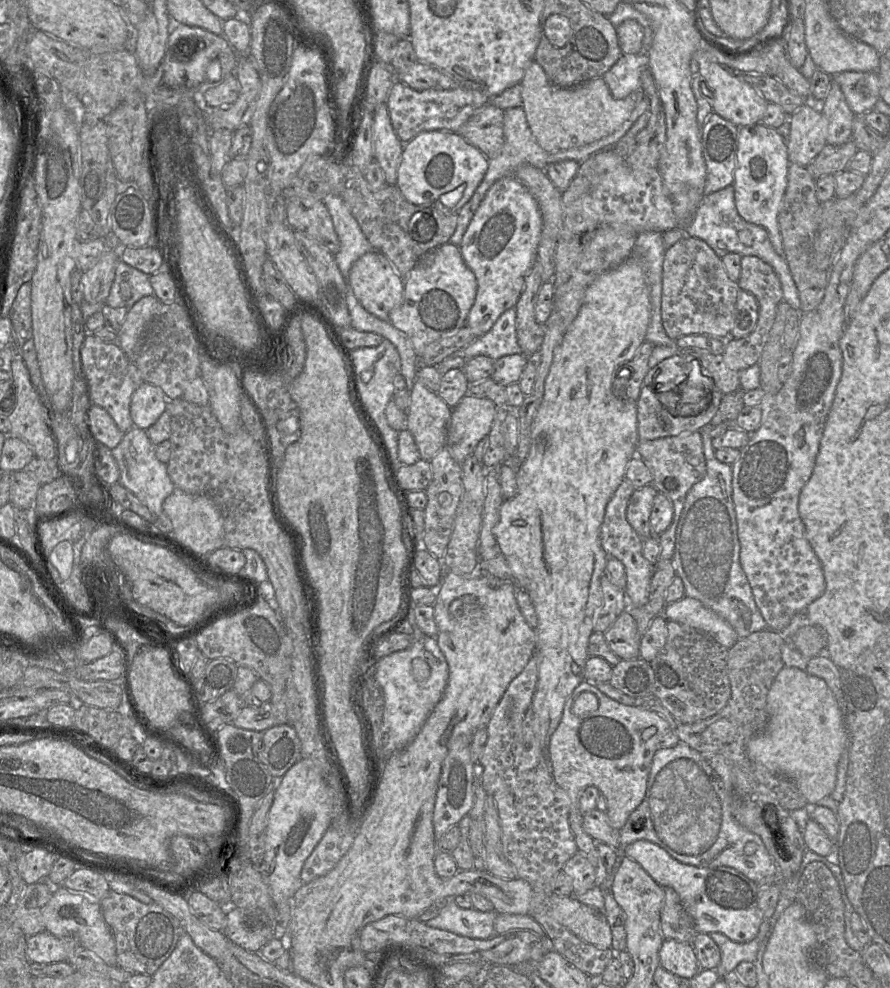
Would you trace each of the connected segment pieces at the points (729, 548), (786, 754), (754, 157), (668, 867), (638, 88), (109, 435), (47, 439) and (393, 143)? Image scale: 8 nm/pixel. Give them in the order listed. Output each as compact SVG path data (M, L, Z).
M709 423L699 430L703 440L707 472L705 477L694 484L686 495L676 528L672 566L676 576L683 581L685 596L697 599L724 619L734 629L737 638L740 639L754 632L766 630L768 626L755 603L751 586L740 563L740 542L732 498L733 470L731 465L724 464L715 458L716 450L712 446L713 438L709 435L713 427Z
M784 667L776 676L767 697L768 721L764 729L756 734L747 745L747 755L751 761L777 775L788 778L807 800L808 805L829 796L836 784L837 767L846 744L844 716L837 701L819 677L795 667Z
M762 123L739 127L736 167L734 170L735 205L746 222L764 227L775 251L784 258L778 214L788 184L788 157L785 139L774 128Z
M638 840L619 848L625 857L638 864L663 888L673 888L693 920L697 933L721 933L735 942L755 939L764 920L760 907L761 887L734 868L698 867L674 859L667 851L649 841Z
M645 52L623 55L602 77L612 96L617 99L637 94L635 111L644 99L640 75L649 68L648 63L649 57Z
M91 405L87 417L90 433L97 444L113 449L121 442L125 433L117 427L106 410L97 405Z
M16 356L11 364L11 379L17 390L17 403L8 415L11 429L8 436L14 436L26 442L34 451L35 456L46 461L58 461L58 450L50 427L50 411L42 403L41 396L35 389L27 366L21 356Z
M386 104L376 106L373 115L372 145L375 161L382 168L389 185L396 185L404 143L395 133Z

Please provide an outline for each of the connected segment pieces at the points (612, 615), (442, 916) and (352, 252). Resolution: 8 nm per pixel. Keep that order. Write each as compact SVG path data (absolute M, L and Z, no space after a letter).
M605 575L601 578L601 604L593 613L594 632L604 633L627 608L624 589L619 589L609 582Z
M449 901L435 918L425 923L468 938L488 939L495 934L493 923L496 915L495 911L463 909L454 901Z
M335 195L323 199L339 237L340 246L334 254L341 273L347 277L354 262L365 253L375 250L355 217L352 215L345 200Z

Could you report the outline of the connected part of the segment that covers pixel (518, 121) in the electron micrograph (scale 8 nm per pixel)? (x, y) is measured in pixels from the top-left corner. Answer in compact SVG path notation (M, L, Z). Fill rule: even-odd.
M522 107L509 108L504 111L504 139L505 144L503 150L496 158L489 160L488 169L481 183L476 188L471 199L458 212L457 227L449 243L459 246L471 219L473 218L475 212L480 206L487 191L496 181L498 181L502 177L513 176L512 173L520 166L529 164L545 170L549 164L565 160L574 160L576 162L582 163L587 158L594 156L598 152L602 151L602 147L599 147L600 145L597 144L597 141L588 143L584 146L567 150L560 150L557 152L545 151L543 148L540 147L535 137L533 136L527 122L525 111Z

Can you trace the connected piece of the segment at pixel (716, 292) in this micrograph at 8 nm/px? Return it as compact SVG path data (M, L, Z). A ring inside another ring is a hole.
M694 237L679 240L665 250L663 261L661 317L665 332L674 340L690 334L731 337L740 290L729 278L722 259L706 242Z

